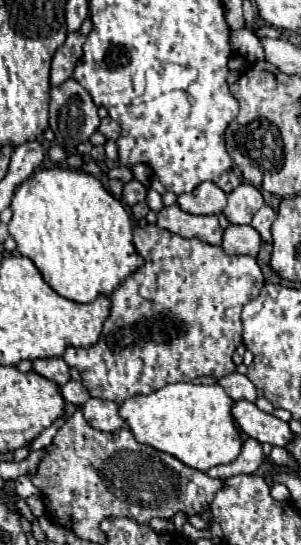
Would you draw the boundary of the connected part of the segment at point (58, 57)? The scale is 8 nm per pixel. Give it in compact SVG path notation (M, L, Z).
M80 32L68 34L66 42L56 50L54 60L52 60L52 70L50 70L50 86L60 86L62 82L66 82L72 76L74 64L82 56L84 40L86 38Z

